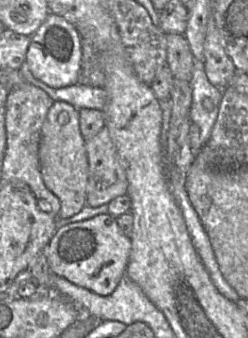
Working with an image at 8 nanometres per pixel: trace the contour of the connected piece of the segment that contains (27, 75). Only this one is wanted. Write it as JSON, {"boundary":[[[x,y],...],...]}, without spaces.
{"boundary":[[[26,61],[19,69],[25,81],[43,90],[53,101],[63,101],[76,109],[97,109],[103,111],[107,104],[107,93],[102,87],[90,87],[75,84],[68,87],[52,88],[36,79],[31,73]]]}

